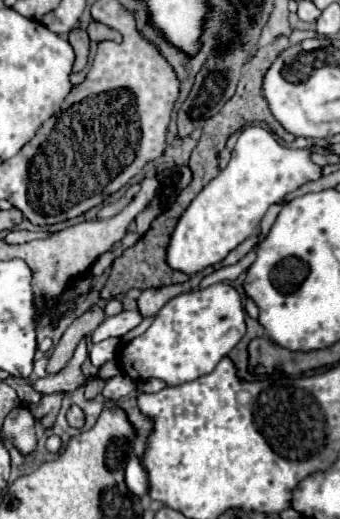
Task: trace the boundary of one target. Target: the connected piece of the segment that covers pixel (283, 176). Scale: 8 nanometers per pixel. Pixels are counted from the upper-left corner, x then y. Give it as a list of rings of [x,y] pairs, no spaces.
[[[261,126],[243,128],[227,168],[221,170],[191,200],[179,218],[167,244],[167,264],[173,270],[197,274],[203,268],[221,262],[233,248],[257,230],[259,220],[271,204],[319,176],[321,168],[311,162],[309,150],[285,148],[269,130]]]

